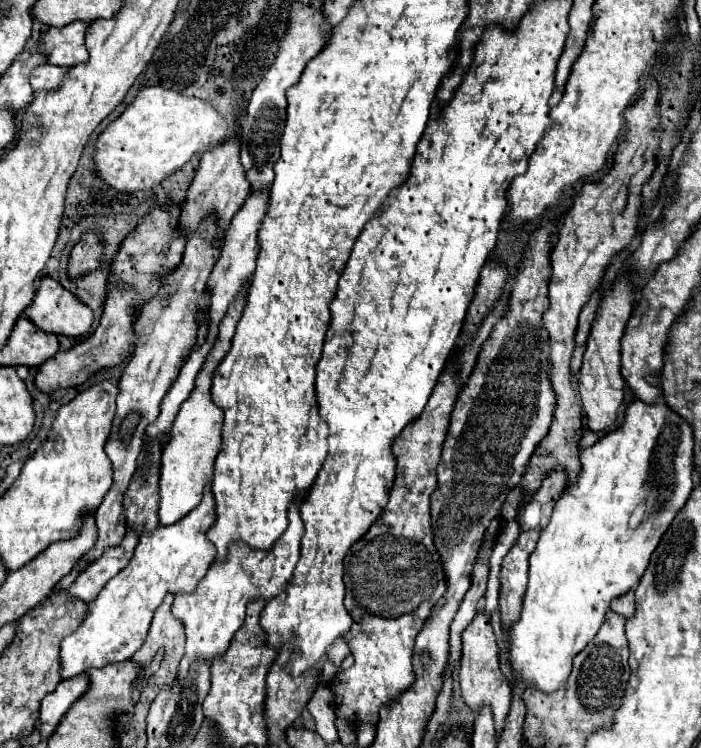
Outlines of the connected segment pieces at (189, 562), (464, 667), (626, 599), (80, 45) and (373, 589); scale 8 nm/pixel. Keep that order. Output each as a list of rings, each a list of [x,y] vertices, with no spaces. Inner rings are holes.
[[[208,487],[208,493],[204,493],[204,501],[200,501],[200,505],[192,513],[188,513],[188,517],[182,517],[180,521],[176,521],[176,525],[158,525],[154,533],[140,535],[132,561],[116,577],[112,577],[104,585],[104,589],[98,593],[98,597],[88,605],[84,623],[74,633],[62,639],[60,643],[62,679],[76,677],[90,667],[104,667],[108,663],[126,661],[142,647],[148,635],[148,629],[150,629],[154,609],[162,603],[164,595],[166,593],[192,593],[198,581],[206,575],[208,567],[212,565],[216,557],[216,547],[208,541],[206,531],[212,527],[214,521],[216,521],[216,503],[212,497],[212,489]]]
[[[480,611],[472,623],[464,629],[462,633],[462,657],[460,657],[460,687],[462,687],[462,697],[466,705],[478,713],[482,705],[490,705],[494,713],[494,723],[496,731],[502,731],[502,725],[506,721],[508,709],[510,709],[510,699],[512,699],[512,689],[506,677],[500,671],[500,647],[496,643],[494,629],[490,625],[490,615],[486,611]]]
[[[628,591],[624,593],[624,597],[616,597],[616,601],[612,601],[612,611],[624,615],[624,617],[630,617],[634,613],[634,591]]]
[[[74,21],[62,29],[50,27],[42,35],[42,53],[46,55],[46,63],[72,67],[88,61],[88,51],[84,45],[84,33],[88,25],[84,21]]]
[[[450,361],[424,413],[412,421],[412,425],[406,425],[394,441],[396,479],[388,505],[368,533],[352,545],[344,561],[344,607],[354,619],[344,637],[352,651],[354,665],[346,671],[338,671],[330,687],[334,691],[336,717],[350,723],[354,719],[356,723],[378,723],[380,707],[414,683],[414,637],[446,591],[442,563],[432,541],[430,495],[436,489],[436,467],[458,393],[456,361]]]

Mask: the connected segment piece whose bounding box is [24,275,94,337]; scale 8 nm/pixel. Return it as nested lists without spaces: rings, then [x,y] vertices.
[[[50,275],[42,277],[40,295],[34,297],[24,313],[38,329],[66,337],[86,335],[94,321],[92,311]]]

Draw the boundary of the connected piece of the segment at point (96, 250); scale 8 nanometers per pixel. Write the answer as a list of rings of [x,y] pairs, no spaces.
[[[86,231],[82,239],[72,247],[72,253],[70,253],[70,263],[68,263],[70,281],[76,281],[100,269],[102,259],[104,259],[104,243],[98,231]]]

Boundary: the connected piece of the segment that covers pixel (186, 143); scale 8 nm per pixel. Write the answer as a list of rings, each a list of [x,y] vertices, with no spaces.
[[[164,87],[138,91],[126,111],[94,141],[96,175],[116,191],[146,191],[190,161],[194,153],[214,149],[226,139],[224,117],[206,101],[178,95]]]

